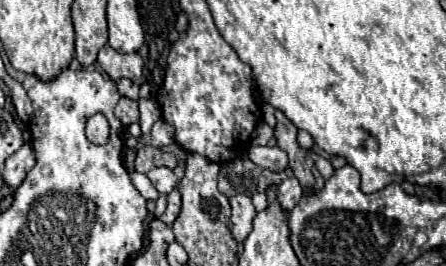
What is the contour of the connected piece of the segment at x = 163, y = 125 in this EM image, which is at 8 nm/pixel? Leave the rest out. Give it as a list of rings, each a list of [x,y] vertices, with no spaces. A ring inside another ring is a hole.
[[[159,119],[153,125],[153,129],[151,129],[153,145],[155,145],[155,147],[161,147],[161,145],[171,145],[171,143],[175,143],[173,133],[175,133],[174,127],[167,123],[164,119]]]

